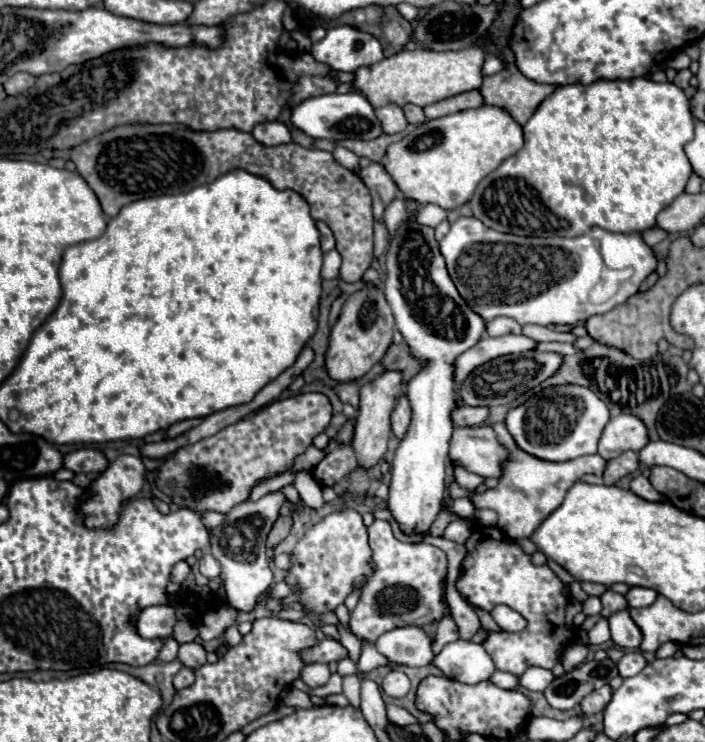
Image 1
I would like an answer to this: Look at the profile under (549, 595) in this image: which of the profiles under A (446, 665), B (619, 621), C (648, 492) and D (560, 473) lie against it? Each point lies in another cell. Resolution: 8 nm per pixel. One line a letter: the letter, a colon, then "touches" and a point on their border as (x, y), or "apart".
A: touches (489, 655)
B: apart
C: apart
D: touches (504, 533)

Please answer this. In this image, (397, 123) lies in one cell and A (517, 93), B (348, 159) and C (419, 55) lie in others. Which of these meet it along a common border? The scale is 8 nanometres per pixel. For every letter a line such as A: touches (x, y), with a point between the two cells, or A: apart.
A: apart
B: apart
C: touches (390, 103)

